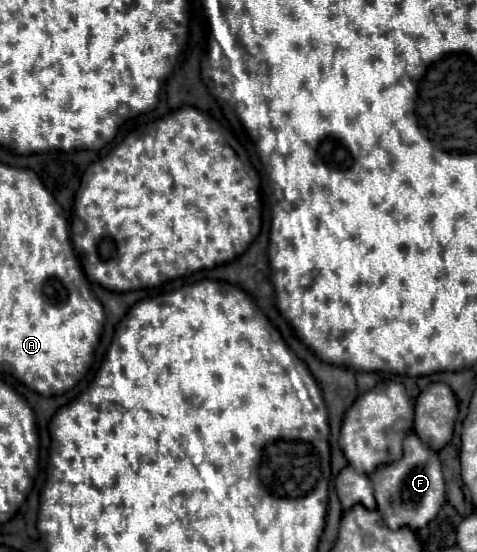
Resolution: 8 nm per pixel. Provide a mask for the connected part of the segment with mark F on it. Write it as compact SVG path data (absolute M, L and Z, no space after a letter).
M414 433L404 439L404 457L396 463L380 465L370 475L370 479L374 483L378 511L390 529L410 527L416 531L420 527L426 527L438 515L446 499L438 453L426 447Z

